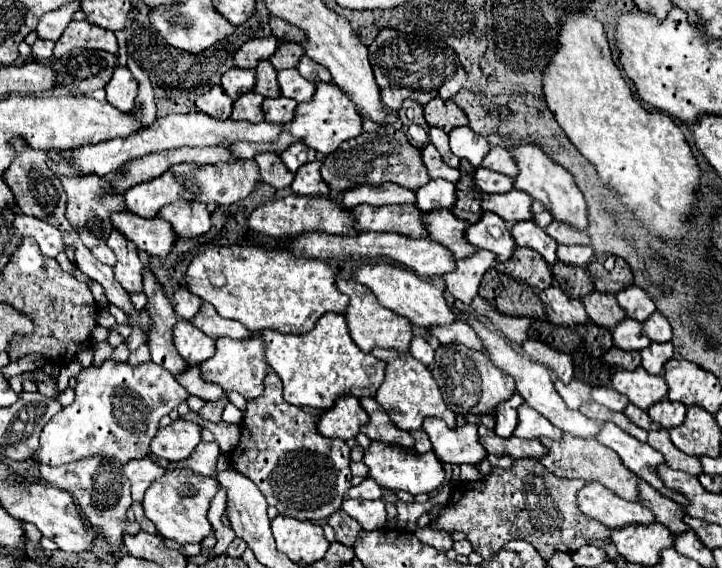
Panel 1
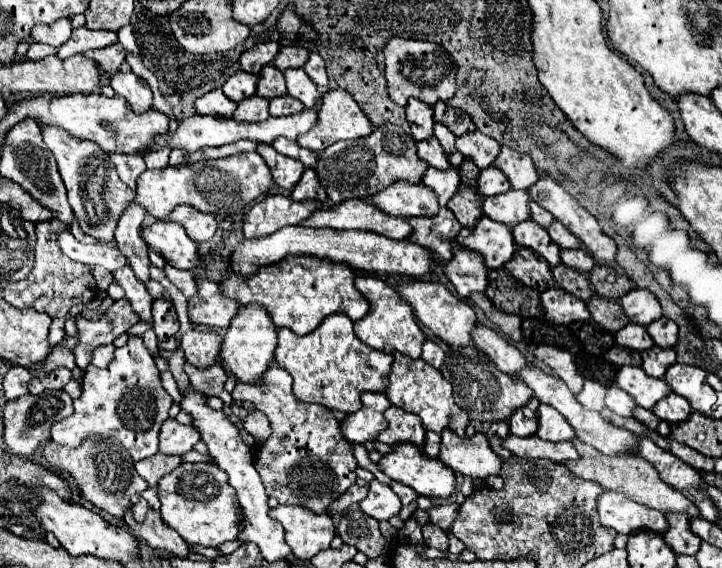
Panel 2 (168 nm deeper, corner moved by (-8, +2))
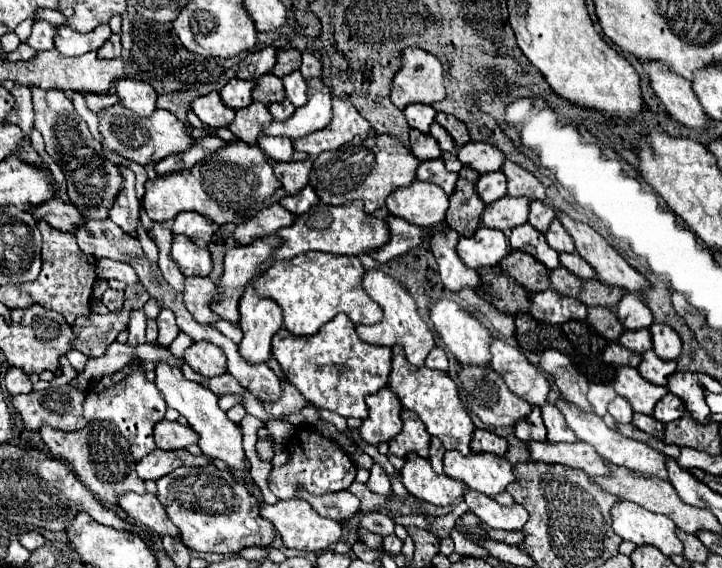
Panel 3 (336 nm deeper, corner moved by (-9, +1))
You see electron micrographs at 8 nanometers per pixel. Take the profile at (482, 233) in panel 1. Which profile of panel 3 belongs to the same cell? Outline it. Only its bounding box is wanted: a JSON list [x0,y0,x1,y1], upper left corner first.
[456,226,508,270]

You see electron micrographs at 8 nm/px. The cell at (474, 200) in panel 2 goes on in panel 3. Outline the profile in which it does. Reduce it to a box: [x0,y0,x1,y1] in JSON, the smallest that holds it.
[446,166,486,236]

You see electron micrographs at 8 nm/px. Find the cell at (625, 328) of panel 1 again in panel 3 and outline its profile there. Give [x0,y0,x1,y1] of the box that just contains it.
[618,328,652,354]

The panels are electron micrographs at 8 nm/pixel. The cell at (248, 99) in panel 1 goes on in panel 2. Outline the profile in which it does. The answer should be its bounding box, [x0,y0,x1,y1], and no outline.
[233,97,269,123]

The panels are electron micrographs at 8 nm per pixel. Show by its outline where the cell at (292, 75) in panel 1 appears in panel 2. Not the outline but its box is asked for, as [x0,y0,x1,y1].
[285,69,319,109]

